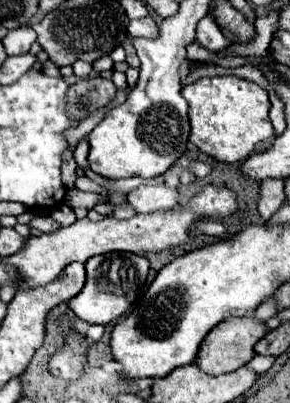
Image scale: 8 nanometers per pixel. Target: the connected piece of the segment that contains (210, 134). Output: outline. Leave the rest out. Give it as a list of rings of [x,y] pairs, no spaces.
[[[233,75],[223,77],[203,77],[181,89],[181,95],[189,103],[191,135],[189,141],[199,147],[199,151],[225,163],[243,163],[257,143],[273,135],[273,125],[269,121],[271,101],[265,89],[253,81],[245,81]]]

